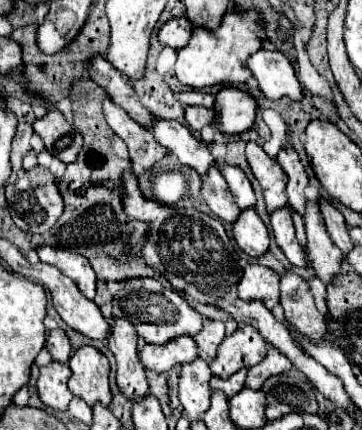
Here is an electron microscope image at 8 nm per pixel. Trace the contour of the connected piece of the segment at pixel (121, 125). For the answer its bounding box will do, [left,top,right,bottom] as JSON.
[103,101,167,169]

